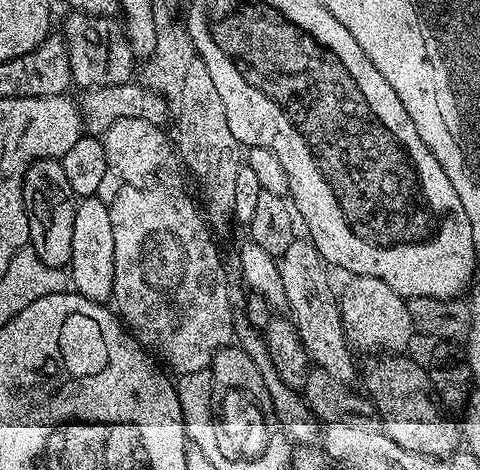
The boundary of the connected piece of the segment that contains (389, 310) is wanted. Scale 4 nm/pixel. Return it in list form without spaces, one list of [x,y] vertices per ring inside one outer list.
[[[352,276],[350,278],[350,280],[348,280],[348,281],[351,281],[351,282],[349,282],[348,285],[344,287],[343,293],[342,293],[342,289],[341,289],[341,296],[338,298],[339,305],[341,307],[340,315],[343,317],[343,327],[344,327],[344,331],[346,333],[346,337],[347,337],[348,342],[350,342],[350,344],[352,346],[354,346],[354,348],[356,350],[359,350],[359,349],[379,349],[379,350],[375,350],[375,351],[382,351],[384,354],[387,354],[387,355],[402,354],[404,352],[404,350],[406,350],[403,348],[405,348],[406,345],[410,343],[410,341],[411,341],[410,336],[412,337],[412,335],[413,335],[413,330],[411,327],[411,316],[409,315],[409,311],[407,310],[407,301],[397,291],[393,291],[393,287],[389,287],[389,283],[385,283],[381,279],[373,279],[372,277]]]

